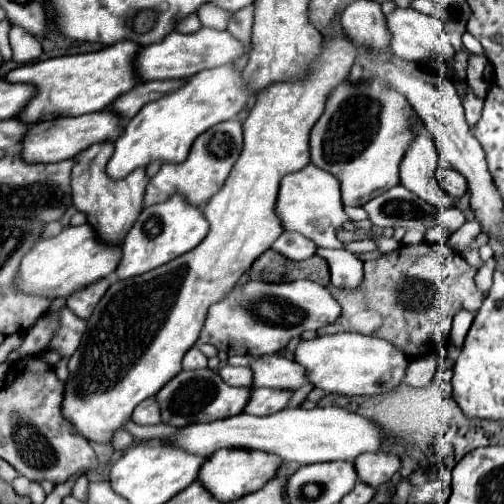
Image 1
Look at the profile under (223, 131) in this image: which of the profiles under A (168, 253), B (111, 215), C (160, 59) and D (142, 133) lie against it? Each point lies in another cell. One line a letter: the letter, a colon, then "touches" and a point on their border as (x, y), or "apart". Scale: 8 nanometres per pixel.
A: touches (171, 196)
B: touches (144, 193)
C: apart
D: touches (196, 138)

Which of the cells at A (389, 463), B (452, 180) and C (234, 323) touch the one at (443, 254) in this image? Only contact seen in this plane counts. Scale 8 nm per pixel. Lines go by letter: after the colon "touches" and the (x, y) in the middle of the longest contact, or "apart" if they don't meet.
A: apart
B: apart
C: touches (336, 302)

